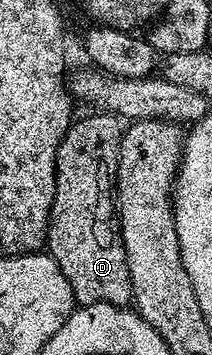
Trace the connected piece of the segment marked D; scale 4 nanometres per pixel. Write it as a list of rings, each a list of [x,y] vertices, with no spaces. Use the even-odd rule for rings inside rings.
[[[108,113],[89,114],[93,115],[74,122],[57,150],[57,180],[49,214],[47,251],[59,265],[63,277],[67,277],[67,285],[71,285],[71,293],[78,304],[110,303],[128,308],[133,303],[133,286],[125,244],[121,242],[119,223],[115,218],[117,152],[121,145],[123,123],[118,116]]]

